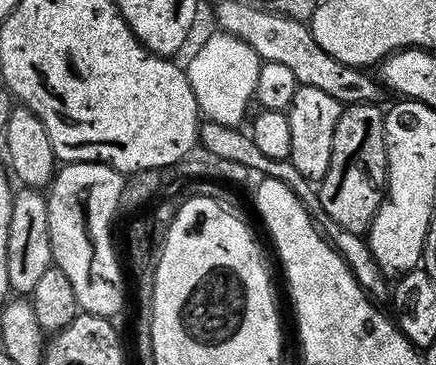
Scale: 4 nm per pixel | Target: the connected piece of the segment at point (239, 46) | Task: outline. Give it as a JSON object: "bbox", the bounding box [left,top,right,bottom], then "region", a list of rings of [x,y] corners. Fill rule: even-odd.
{"bbox":[185,31,262,127],"region":[[[216,31],[209,37],[196,56],[186,62],[185,72],[192,92],[195,93],[198,110],[208,120],[235,127],[254,98],[262,59],[247,42],[229,33]]]}

